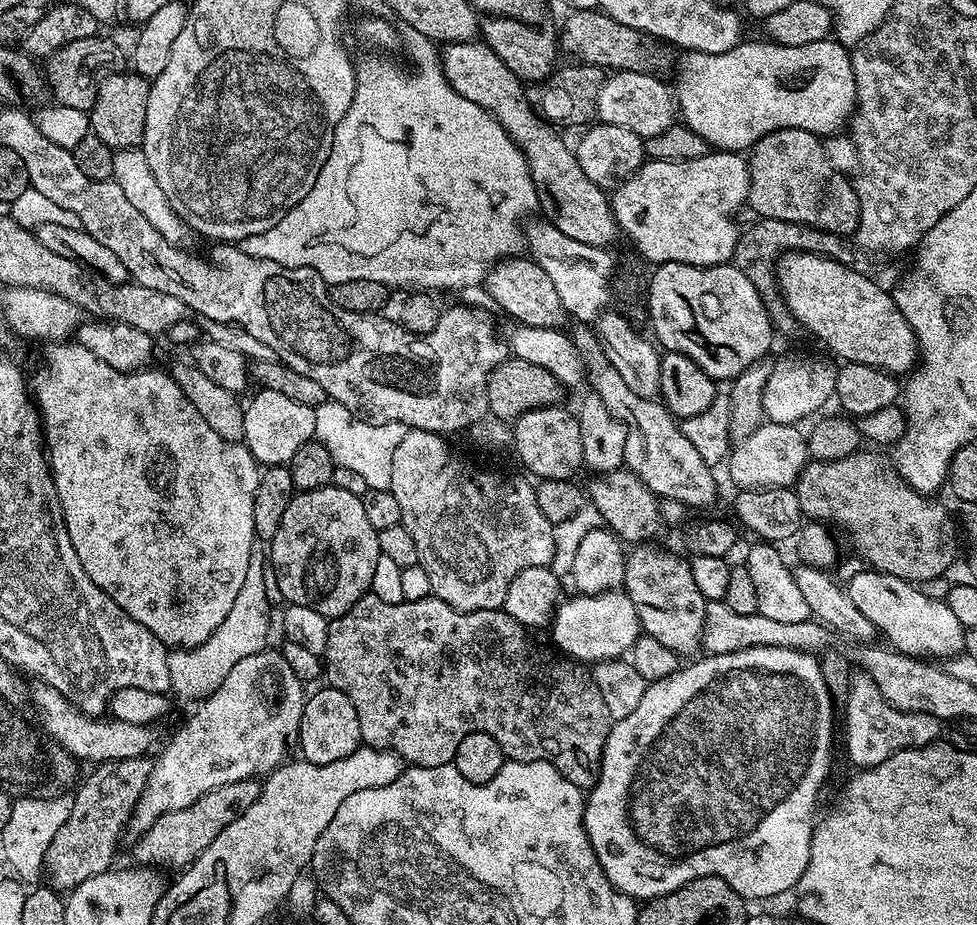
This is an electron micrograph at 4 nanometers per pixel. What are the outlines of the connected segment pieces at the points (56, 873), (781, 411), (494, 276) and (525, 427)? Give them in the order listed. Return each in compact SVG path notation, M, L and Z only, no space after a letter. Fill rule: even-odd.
M142 756L133 760L107 760L104 764L95 765L92 773L79 781L72 796L70 816L50 842L44 858L43 871L53 889L74 889L92 875L102 874L113 867L116 843L120 835L125 835L128 822L150 777L152 763L151 759Z
M786 356L776 360L762 396L765 419L772 424L797 425L816 413L828 400L830 402L835 395L838 368L831 359L828 360L812 356Z
M521 254L501 260L488 271L486 289L488 296L508 316L516 319L517 325L526 328L558 328L565 327L566 313L558 298L558 290L554 282L547 276L546 270L538 266L536 261Z
M564 406L539 408L522 414L511 425L510 440L513 445L516 443L517 458L529 468L527 471L537 481L550 478L571 480L584 463L582 430L578 430L575 411L567 412Z

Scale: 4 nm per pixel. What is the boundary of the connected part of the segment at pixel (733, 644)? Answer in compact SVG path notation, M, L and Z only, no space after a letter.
M712 602L708 604L706 610L702 629L702 646L709 655L732 653L758 646L782 646L818 654L822 648L827 646L828 636L830 637L829 629L815 618L809 618L806 622L773 622L760 612L734 614L734 610L730 610L728 604Z

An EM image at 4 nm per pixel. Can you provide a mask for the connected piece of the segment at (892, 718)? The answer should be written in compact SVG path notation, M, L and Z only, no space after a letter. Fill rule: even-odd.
M860 674L857 680L855 677L854 682L849 683L848 698L842 708L842 728L845 728L844 742L848 746L848 756L860 770L878 766L900 750L921 748L941 739L942 721L938 717L930 713L910 713L896 709L867 674Z

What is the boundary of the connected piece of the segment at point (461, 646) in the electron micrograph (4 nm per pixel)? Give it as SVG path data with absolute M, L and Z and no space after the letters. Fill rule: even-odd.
M374 595L363 596L346 614L335 617L329 623L328 637L326 638L326 650L322 657L323 671L326 673L327 683L331 687L342 690L350 702L354 702L354 710L358 714L358 730L360 739L369 748L381 748L387 752L395 752L401 760L409 765L425 768L426 766L442 766L455 761L458 742L466 738L471 732L485 732L502 746L505 757L508 760L518 762L538 762L545 760L550 762L574 786L581 790L591 790L598 782L600 767L602 766L602 754L606 746L606 738L610 734L614 723L610 709L602 699L602 690L598 690L591 671L548 648L532 641L533 633L528 628L515 621L510 614L498 608L490 610L474 610L473 612L460 612L454 606L442 602L434 595L422 598L421 601L403 600L401 604L382 602L382 598Z

